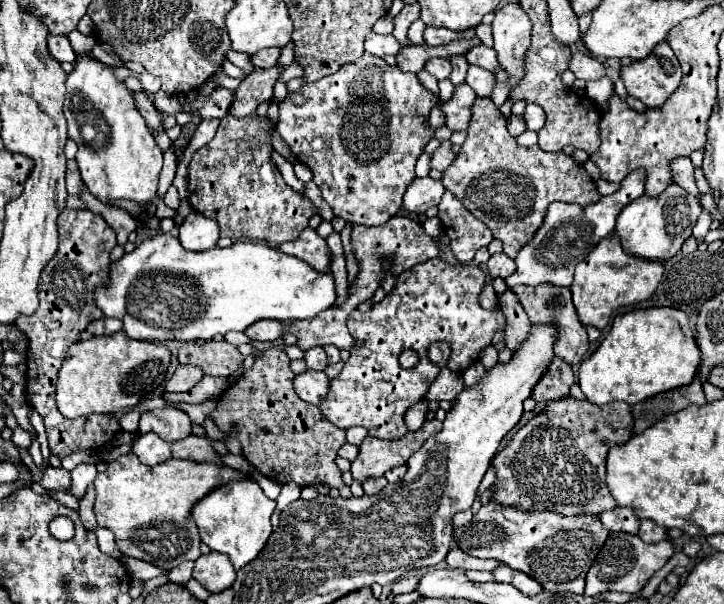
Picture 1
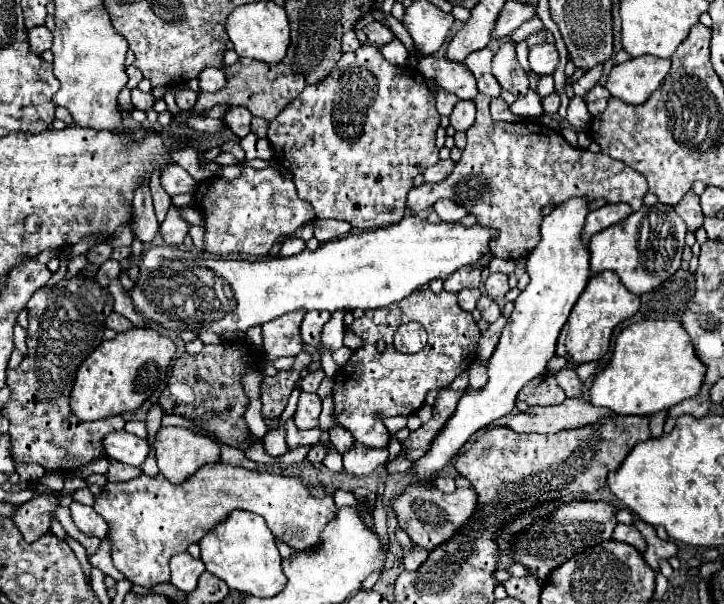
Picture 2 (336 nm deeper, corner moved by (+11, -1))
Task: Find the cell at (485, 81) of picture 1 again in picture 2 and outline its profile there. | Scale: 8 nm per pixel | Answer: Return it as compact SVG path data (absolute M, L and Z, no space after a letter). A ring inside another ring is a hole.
M420 57L420 73L428 79L440 83L446 91L454 93L458 99L474 99L478 95L476 79L470 69L462 63L450 63L442 57Z

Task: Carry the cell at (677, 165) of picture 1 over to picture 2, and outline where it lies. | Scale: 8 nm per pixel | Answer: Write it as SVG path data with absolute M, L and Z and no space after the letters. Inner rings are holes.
M690 189L682 201L674 207L676 213L684 219L688 231L696 231L700 225L702 225L702 219L704 219L704 213L700 209L700 197Z

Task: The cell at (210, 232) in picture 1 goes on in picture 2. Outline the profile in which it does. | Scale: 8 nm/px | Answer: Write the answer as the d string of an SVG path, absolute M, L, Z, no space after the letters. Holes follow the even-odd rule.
M172 205L168 209L168 215L160 225L160 233L168 245L182 245L184 237L188 235L188 223L182 219L180 207Z

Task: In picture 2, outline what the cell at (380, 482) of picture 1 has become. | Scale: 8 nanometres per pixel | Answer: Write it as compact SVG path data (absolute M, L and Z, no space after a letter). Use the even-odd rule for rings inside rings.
M354 443L354 447L344 453L344 469L354 477L370 475L378 465L388 461L388 449L368 449L366 445Z

